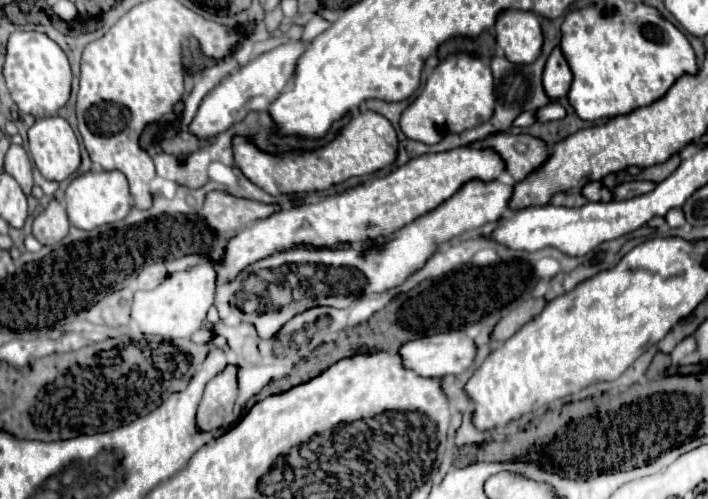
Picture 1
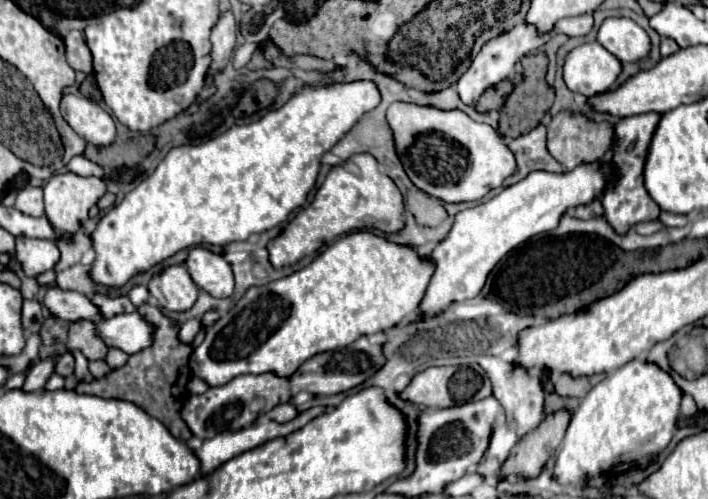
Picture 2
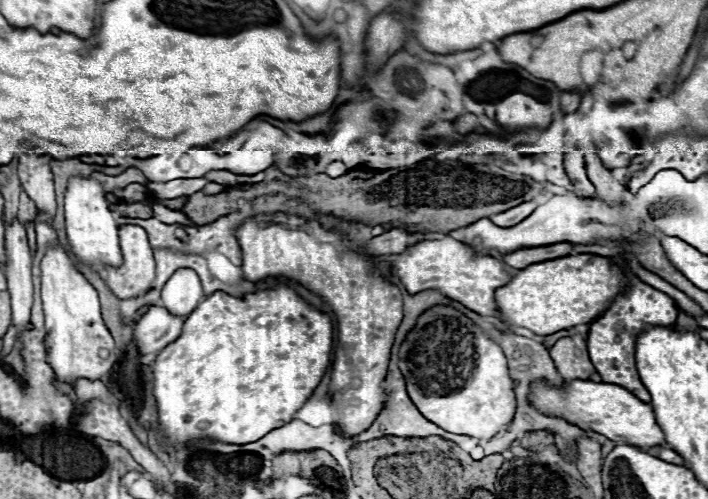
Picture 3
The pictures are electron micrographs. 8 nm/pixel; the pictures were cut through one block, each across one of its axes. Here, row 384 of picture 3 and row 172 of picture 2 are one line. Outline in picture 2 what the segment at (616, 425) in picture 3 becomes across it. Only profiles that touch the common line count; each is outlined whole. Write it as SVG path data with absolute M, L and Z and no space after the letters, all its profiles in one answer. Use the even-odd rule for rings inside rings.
M600 160L580 164L574 170L562 174L538 170L530 172L518 184L504 188L498 196L458 212L448 236L426 254L428 260L436 262L436 270L420 302L418 320L442 314L442 310L452 302L478 296L486 284L488 274L512 248L526 242L534 234L554 230L568 208L590 204L602 196L606 192L606 184L614 182L616 178L618 174L614 162Z

